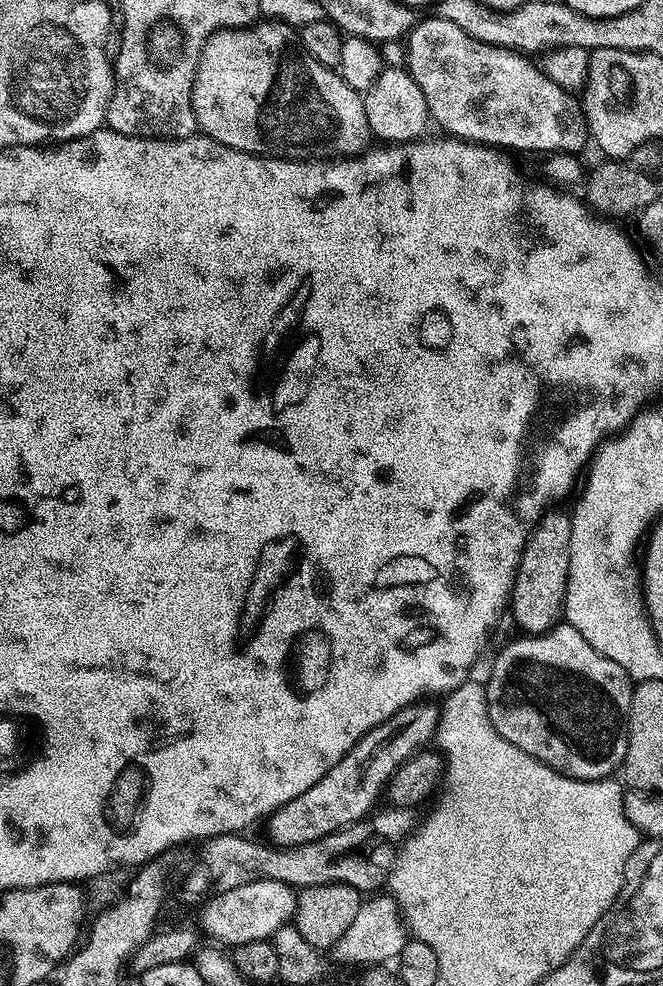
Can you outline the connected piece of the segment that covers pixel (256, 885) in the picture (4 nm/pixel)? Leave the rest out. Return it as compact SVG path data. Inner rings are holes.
M259 880L258 882L246 882L246 886L238 886L234 890L226 890L226 894L218 894L205 900L199 905L201 933L209 936L209 941L220 946L235 946L242 942L258 942L272 938L280 927L287 925L296 915L297 893L292 885L283 884L277 880Z

